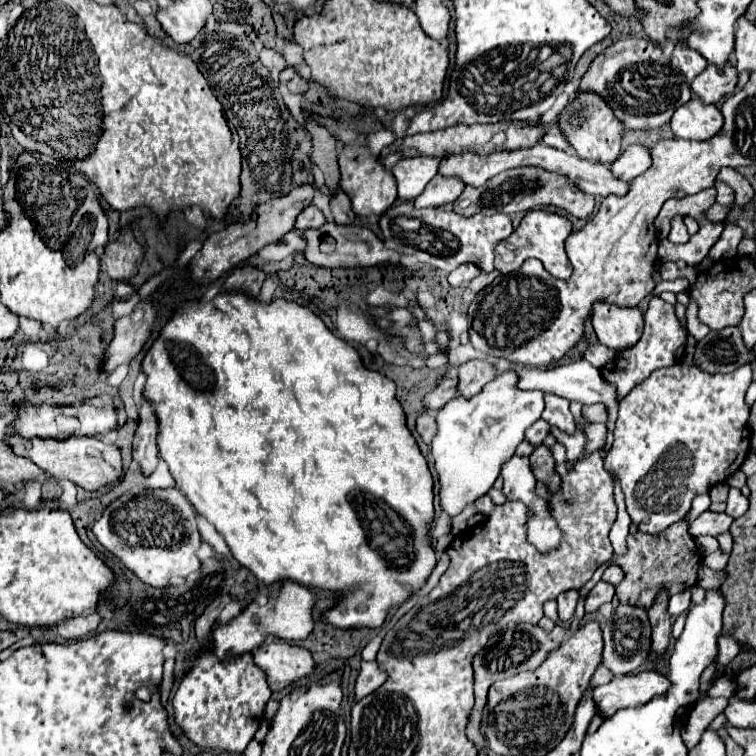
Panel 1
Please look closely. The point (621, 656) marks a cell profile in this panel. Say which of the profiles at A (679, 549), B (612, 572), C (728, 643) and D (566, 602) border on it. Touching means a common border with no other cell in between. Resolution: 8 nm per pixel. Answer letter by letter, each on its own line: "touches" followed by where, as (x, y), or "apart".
A: touches (634, 607)
B: apart
C: apart
D: apart

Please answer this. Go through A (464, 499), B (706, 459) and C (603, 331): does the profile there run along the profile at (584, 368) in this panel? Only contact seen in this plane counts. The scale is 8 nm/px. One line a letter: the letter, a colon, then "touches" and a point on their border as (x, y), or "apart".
A: touches (524, 388)
B: touches (613, 428)
C: apart

